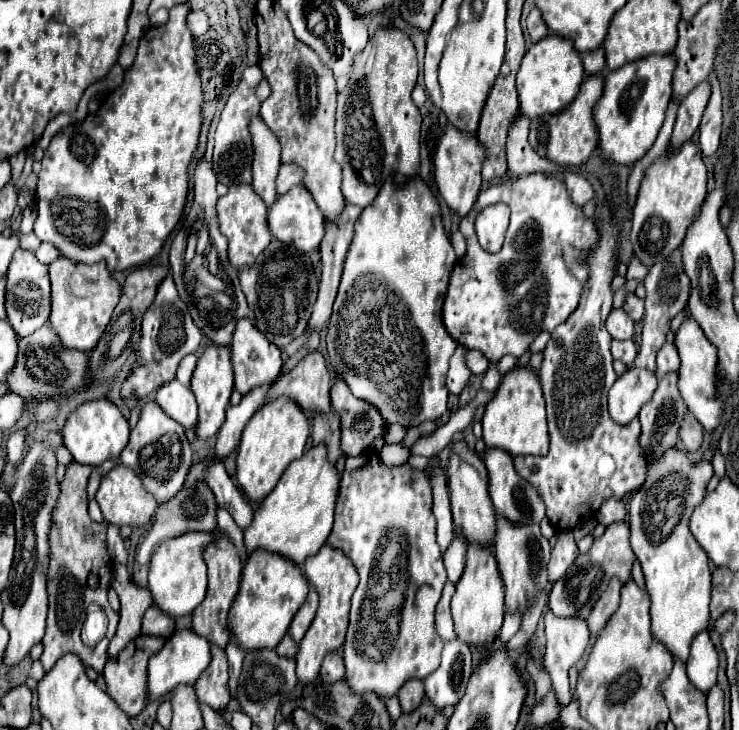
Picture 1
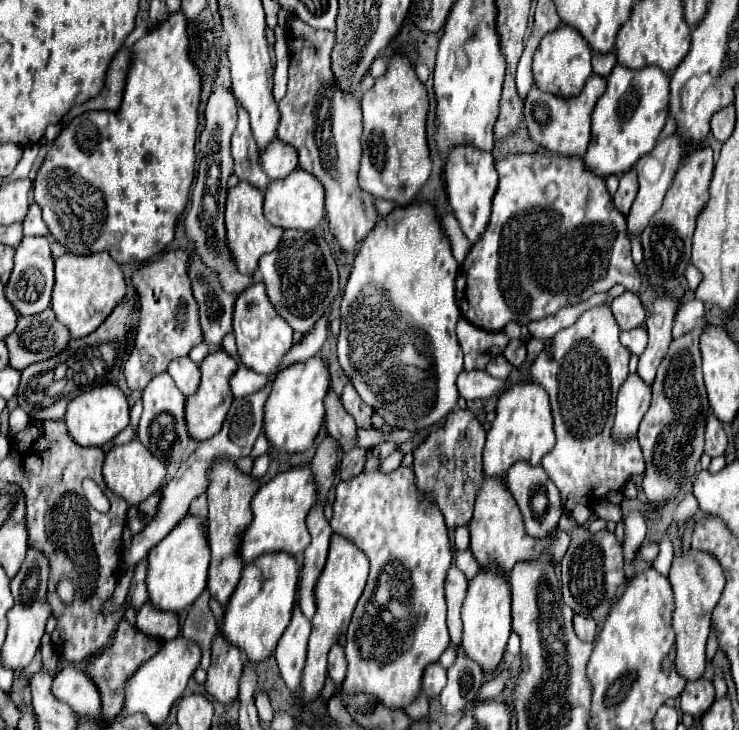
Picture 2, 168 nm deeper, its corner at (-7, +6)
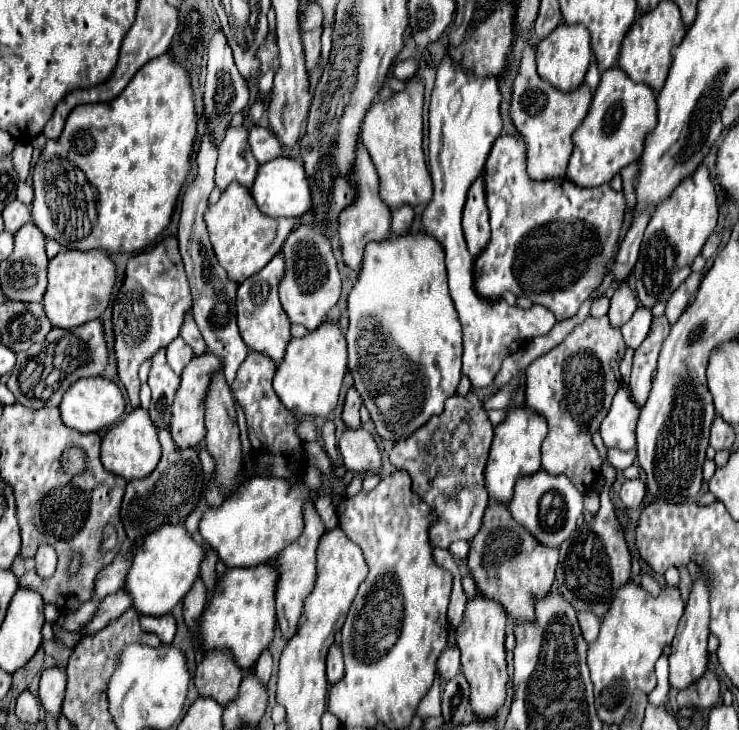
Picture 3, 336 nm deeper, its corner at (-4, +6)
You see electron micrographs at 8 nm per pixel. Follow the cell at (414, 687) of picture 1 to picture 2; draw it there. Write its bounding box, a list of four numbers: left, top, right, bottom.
[421,664,447,700]

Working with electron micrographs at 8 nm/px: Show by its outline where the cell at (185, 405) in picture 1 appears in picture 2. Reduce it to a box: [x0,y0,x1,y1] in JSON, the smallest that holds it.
[169,358,199,398]

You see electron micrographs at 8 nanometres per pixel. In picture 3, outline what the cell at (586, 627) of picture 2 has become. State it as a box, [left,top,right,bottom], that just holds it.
[578,612,600,642]

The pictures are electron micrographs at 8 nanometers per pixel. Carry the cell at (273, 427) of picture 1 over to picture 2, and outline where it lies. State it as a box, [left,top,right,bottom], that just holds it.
[263,356,331,456]

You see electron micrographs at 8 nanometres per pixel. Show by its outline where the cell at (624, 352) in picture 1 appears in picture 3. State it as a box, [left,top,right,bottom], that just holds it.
[622,306,652,348]

